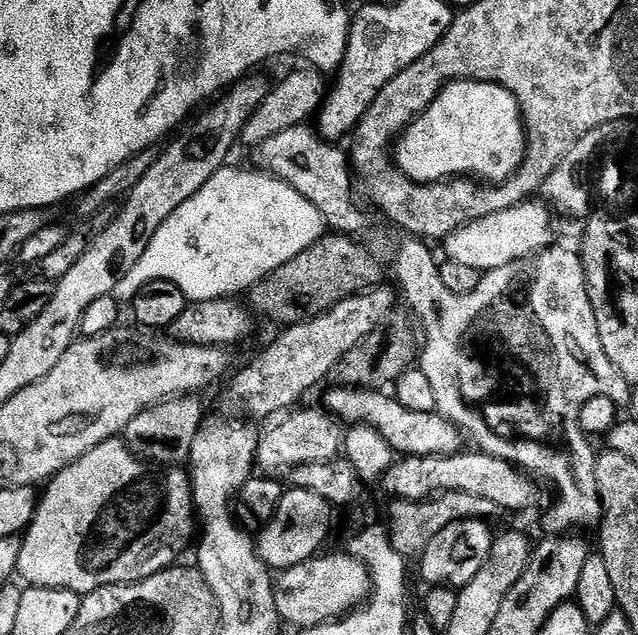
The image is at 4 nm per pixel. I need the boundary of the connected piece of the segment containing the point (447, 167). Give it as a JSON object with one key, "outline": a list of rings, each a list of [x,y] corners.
{"outline":[[[455,80],[446,84],[431,102],[426,112],[422,112],[395,141],[395,163],[399,171],[417,184],[440,184],[450,178],[476,178],[481,182],[500,182],[508,176],[513,176],[525,157],[525,125],[521,118],[521,108],[509,91],[498,84],[489,84],[486,80]]]}

